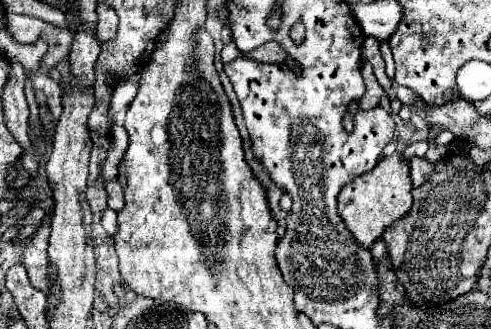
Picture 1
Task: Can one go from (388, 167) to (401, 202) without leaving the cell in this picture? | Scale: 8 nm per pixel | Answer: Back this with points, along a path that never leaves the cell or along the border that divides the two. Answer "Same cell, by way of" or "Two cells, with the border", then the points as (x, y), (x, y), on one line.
Same cell, by way of (392, 178)

